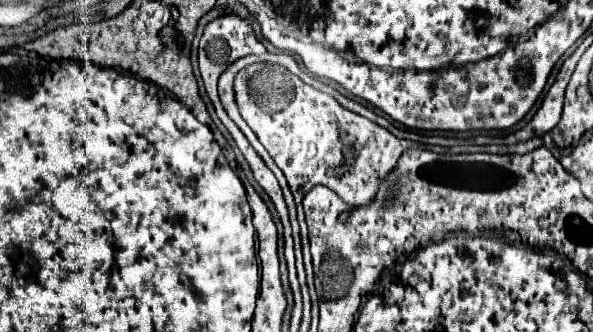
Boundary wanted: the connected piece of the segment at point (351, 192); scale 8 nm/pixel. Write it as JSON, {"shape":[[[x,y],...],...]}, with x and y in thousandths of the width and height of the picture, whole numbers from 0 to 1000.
{"shape":[[[428,190],[422,202],[405,208],[395,238],[395,286],[398,286],[398,310],[401,310],[408,358],[432,401],[432,413],[449,443],[449,455],[455,461],[462,491],[476,509],[476,521],[486,545],[486,563],[496,587],[503,642],[506,642],[506,684],[509,684],[509,593],[526,563],[550,557],[553,569],[570,581],[573,599],[580,611],[587,611],[590,623],[624,617],[637,581],[641,545],[668,503],[681,449],[702,443],[702,431],[671,419],[654,389],[580,328],[560,292],[516,256],[509,238],[503,238],[496,220],[489,220],[476,196]]]}

